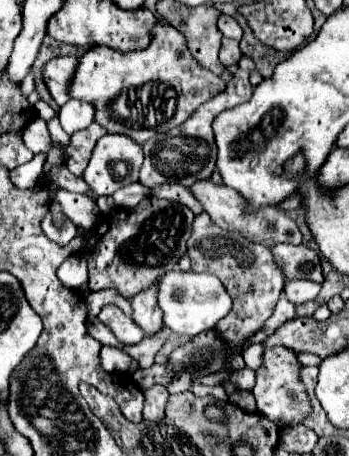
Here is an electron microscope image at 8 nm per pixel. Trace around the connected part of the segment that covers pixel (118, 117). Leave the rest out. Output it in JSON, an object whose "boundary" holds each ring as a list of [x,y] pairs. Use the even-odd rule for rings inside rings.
{"boundary":[[[166,23],[156,25],[156,37],[142,51],[120,53],[104,45],[90,47],[78,57],[78,67],[70,79],[70,97],[94,105],[94,121],[108,133],[120,133],[136,143],[144,143],[158,133],[176,129],[202,103],[226,89],[226,83],[200,67],[186,49],[186,39]]]}

